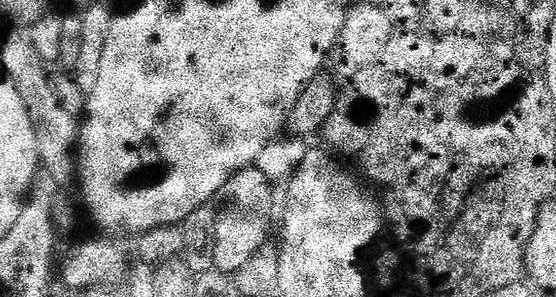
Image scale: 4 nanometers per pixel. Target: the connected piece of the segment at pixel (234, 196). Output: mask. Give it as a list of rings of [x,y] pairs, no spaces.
[[[247,166],[232,177],[218,195],[216,215],[218,225],[214,228],[214,264],[223,274],[234,276],[238,268],[251,260],[270,241],[268,234],[274,225],[274,192],[270,180],[255,166]]]

